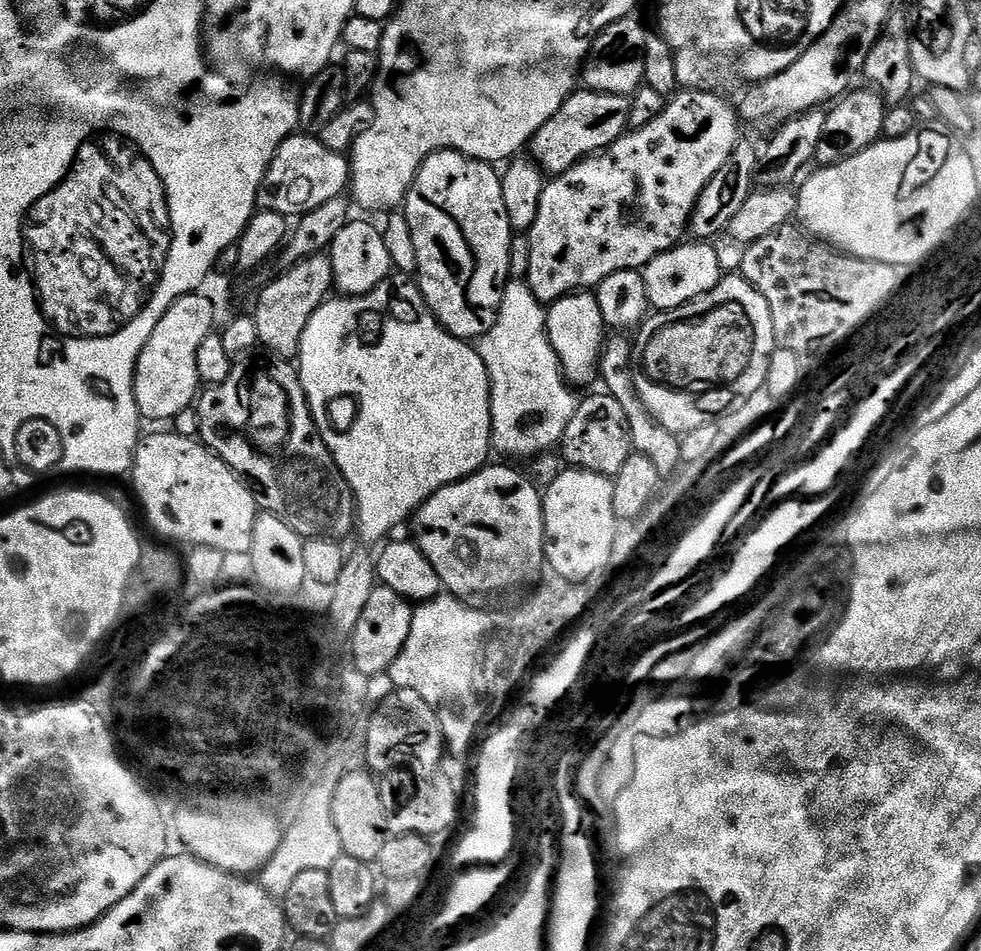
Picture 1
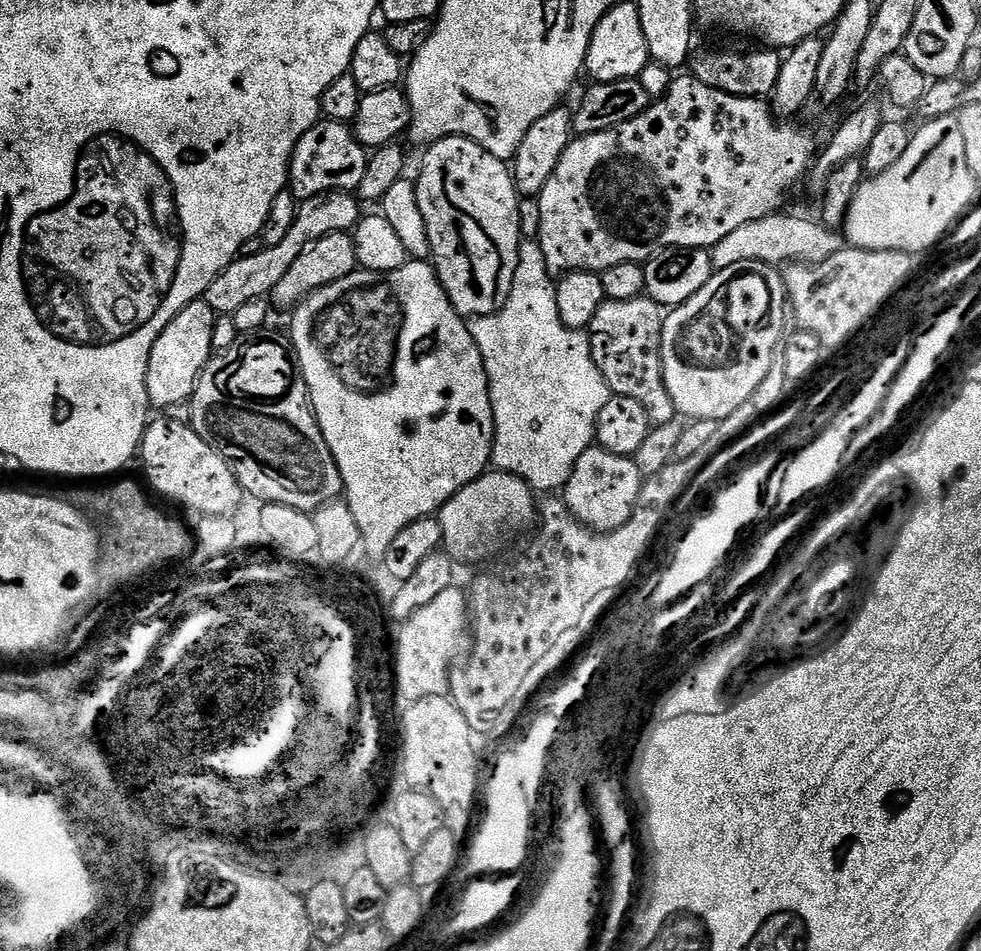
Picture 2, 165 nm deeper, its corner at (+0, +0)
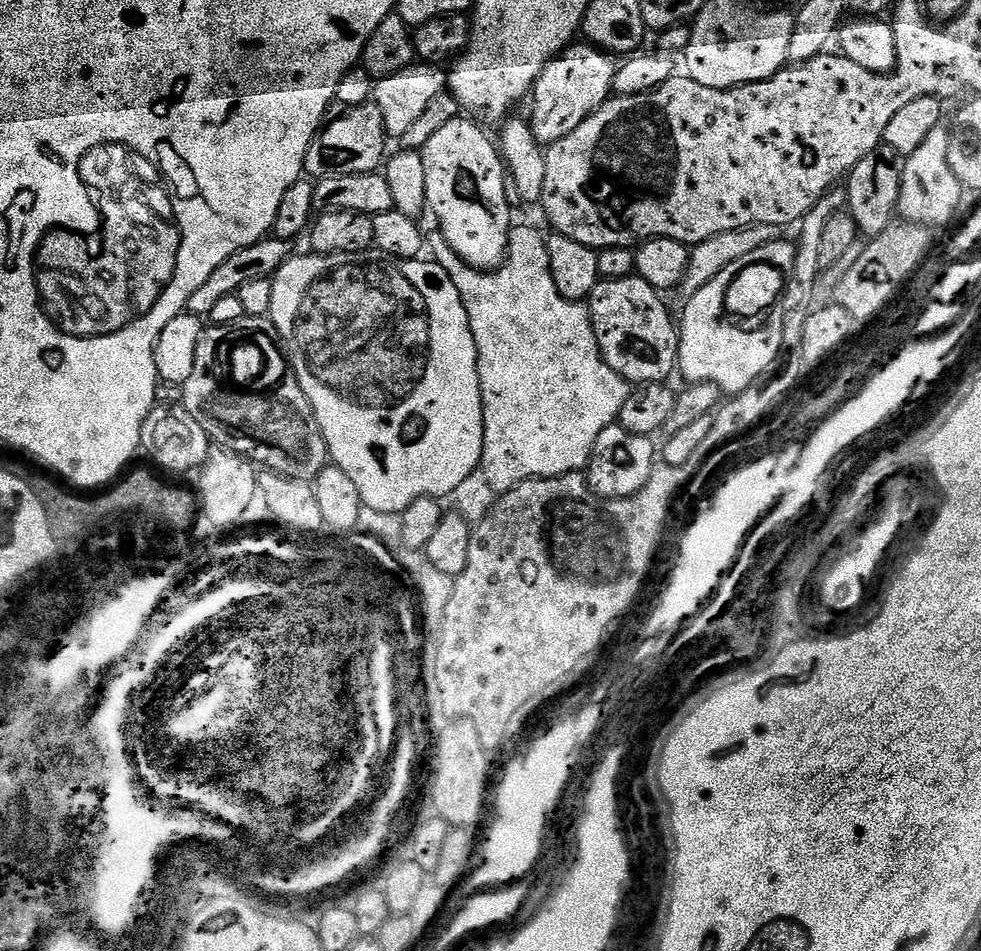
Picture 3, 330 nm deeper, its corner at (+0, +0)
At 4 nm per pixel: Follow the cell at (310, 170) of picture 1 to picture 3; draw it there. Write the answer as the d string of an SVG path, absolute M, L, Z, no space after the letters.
M369 102L357 108L347 109L343 114L345 116L340 116L337 120L329 119L316 133L304 163L304 171L309 177L366 174L375 172L381 167L386 156L386 151L384 152L386 133L376 105Z

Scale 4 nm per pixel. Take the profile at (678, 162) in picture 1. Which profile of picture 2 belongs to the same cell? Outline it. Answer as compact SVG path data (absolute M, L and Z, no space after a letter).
M685 74L685 76L677 75L673 79L672 84L668 88L667 95L664 95L655 102L649 103L648 107L640 112L634 118L630 118L626 122L622 122L613 128L607 128L601 132L595 132L589 136L576 136L575 139L569 143L568 148L560 156L558 166L554 170L554 174L550 174L550 182L546 182L546 186L540 191L538 201L541 208L541 226L539 228L538 243L542 254L545 258L545 264L552 274L567 274L569 272L594 272L602 273L610 266L622 266L622 262L630 262L631 264L640 264L647 261L648 257L653 256L654 253L662 251L663 248L706 248L711 250L715 244L722 242L722 238L726 238L726 234L734 234L734 230L738 230L738 226L742 226L746 222L754 222L761 220L767 216L779 213L781 211L780 203L784 200L784 195L795 186L796 183L805 179L806 173L814 159L814 153L817 151L818 144L812 141L812 136L808 132L803 132L800 128L795 128L792 122L781 122L774 118L771 107L763 99L754 96L731 96L722 90L714 90L710 86L706 86L702 82L698 82L695 76Z

